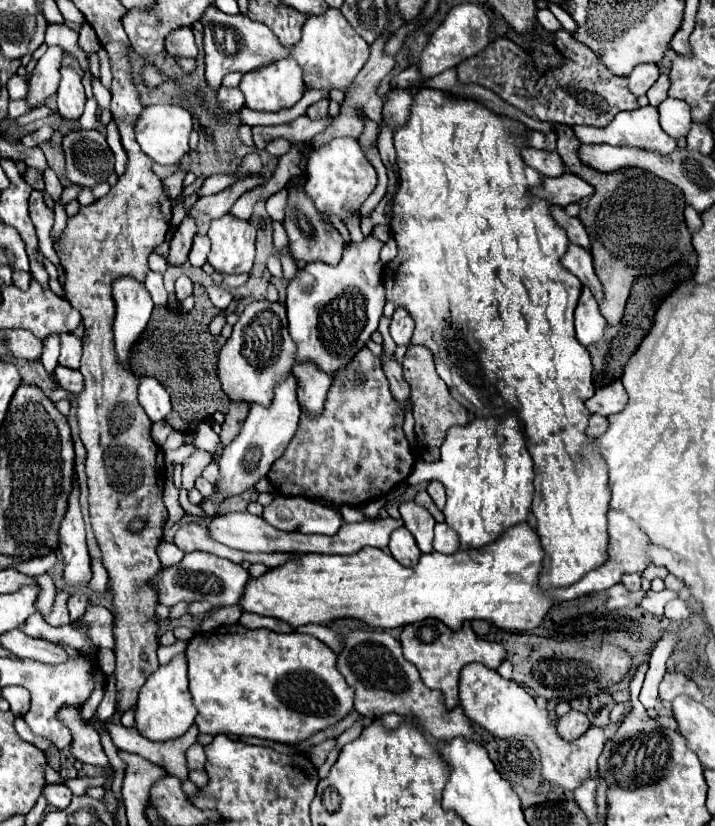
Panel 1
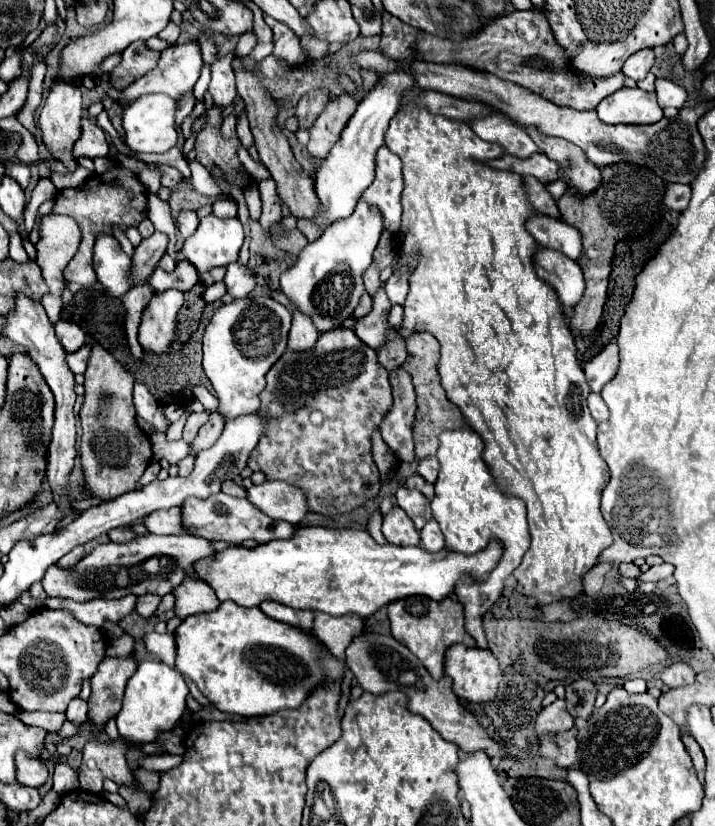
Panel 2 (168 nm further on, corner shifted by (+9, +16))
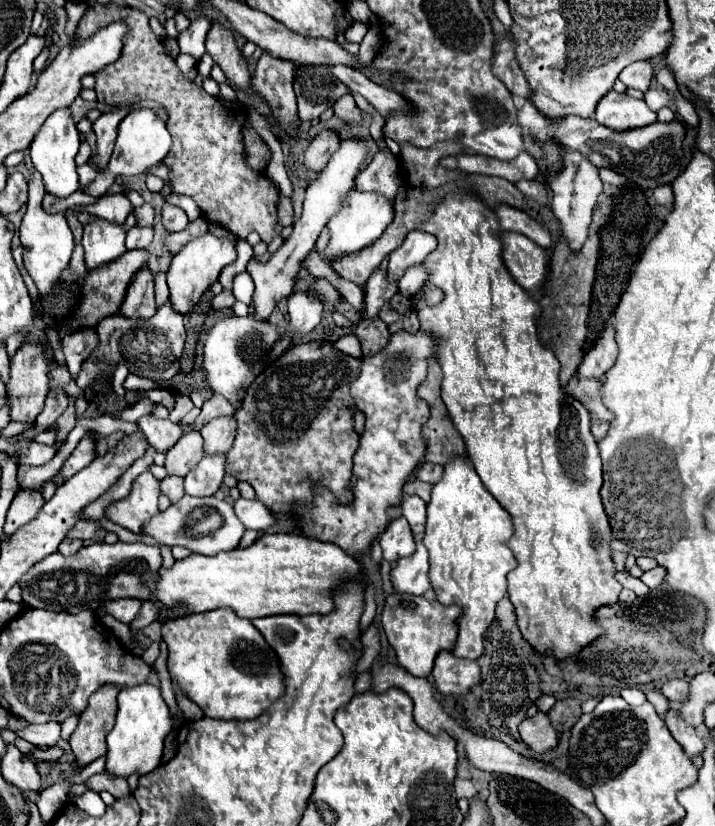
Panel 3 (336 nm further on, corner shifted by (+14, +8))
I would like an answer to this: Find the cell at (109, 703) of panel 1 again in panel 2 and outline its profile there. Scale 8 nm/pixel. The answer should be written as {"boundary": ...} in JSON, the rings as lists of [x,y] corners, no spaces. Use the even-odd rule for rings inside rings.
{"boundary":[[[75,698],[75,700],[69,704],[65,716],[67,716],[67,720],[73,722],[73,724],[83,724],[83,722],[87,722],[87,702]]]}

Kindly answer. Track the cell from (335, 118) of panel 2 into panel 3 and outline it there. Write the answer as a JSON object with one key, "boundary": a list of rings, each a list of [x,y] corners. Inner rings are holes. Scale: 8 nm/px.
{"boundary":[[[324,128],[322,132],[318,132],[318,134],[310,140],[310,144],[308,144],[306,152],[304,152],[304,164],[306,164],[310,170],[320,172],[320,170],[324,168],[324,164],[328,162],[330,154],[336,152],[338,144],[340,144],[338,132],[336,132],[336,130],[330,130],[330,128]]]}

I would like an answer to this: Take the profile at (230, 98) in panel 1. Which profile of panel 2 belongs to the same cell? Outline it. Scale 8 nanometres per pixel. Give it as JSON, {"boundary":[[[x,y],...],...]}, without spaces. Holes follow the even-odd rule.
{"boundary":[[[253,31],[242,34],[235,48],[236,56],[238,58],[246,57],[253,50],[256,44],[257,37]]]}

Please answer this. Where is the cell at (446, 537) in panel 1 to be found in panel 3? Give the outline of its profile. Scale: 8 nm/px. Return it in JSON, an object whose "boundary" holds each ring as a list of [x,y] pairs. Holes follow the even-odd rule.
{"boundary":[[[418,540],[416,552],[412,556],[400,558],[398,564],[392,568],[392,584],[400,592],[408,594],[424,594],[424,590],[430,586],[428,580],[428,570],[430,570],[430,560],[428,560],[428,550],[424,548],[424,542]]]}

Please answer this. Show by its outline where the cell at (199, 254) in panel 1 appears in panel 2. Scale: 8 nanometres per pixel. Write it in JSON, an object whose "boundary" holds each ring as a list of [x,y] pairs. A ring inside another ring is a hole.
{"boundary":[[[183,210],[179,216],[177,216],[177,228],[181,232],[183,238],[189,238],[199,226],[199,218],[193,210]]]}

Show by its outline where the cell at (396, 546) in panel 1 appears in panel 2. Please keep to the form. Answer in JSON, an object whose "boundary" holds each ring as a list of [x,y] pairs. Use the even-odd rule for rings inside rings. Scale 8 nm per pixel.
{"boundary":[[[395,506],[383,518],[383,536],[387,538],[389,544],[397,544],[397,546],[417,546],[419,544],[419,532],[415,530],[405,510],[399,506]]]}

